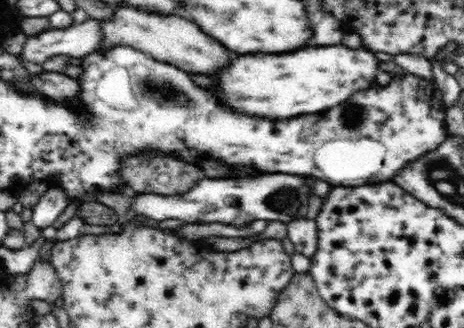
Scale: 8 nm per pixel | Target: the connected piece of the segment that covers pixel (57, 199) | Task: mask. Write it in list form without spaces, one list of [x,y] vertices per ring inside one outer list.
[[[46,191],[32,208],[31,222],[42,231],[52,230],[52,224],[68,207],[70,201],[62,191]]]

